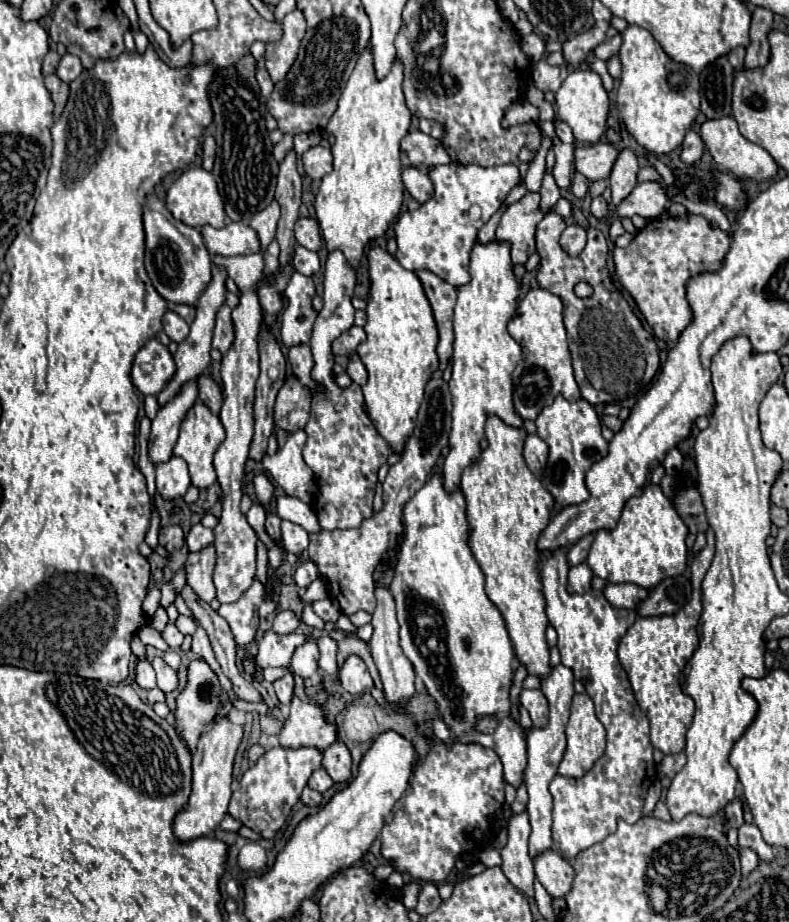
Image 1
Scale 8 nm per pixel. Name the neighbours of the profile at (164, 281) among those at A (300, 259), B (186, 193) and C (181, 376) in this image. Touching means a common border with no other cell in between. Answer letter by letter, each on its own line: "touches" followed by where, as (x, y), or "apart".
A: apart
B: touches (178, 218)
C: touches (207, 285)

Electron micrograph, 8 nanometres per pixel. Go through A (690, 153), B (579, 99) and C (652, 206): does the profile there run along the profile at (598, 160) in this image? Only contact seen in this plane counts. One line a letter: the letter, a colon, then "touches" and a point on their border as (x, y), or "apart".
A: apart
B: touches (590, 143)
C: apart

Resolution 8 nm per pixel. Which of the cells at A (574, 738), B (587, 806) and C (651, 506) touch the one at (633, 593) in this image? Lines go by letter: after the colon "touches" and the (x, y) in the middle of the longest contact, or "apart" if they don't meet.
A: apart
B: touches (611, 603)
C: touches (629, 582)

